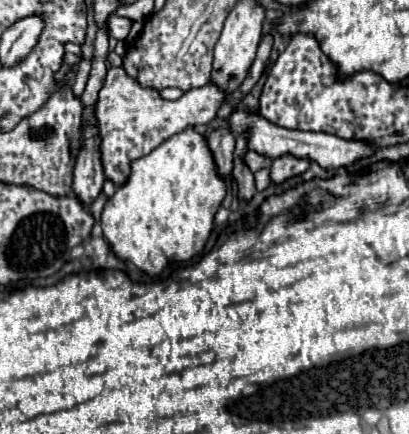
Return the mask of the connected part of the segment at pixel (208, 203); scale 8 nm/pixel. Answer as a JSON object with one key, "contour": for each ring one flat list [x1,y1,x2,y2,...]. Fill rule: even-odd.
{"contour":[[188,127,130,163,126,183,104,205,100,219,104,239,120,259,132,261,148,275,158,275,172,259,188,261,204,249,224,195,226,181,216,171,206,137]]}

